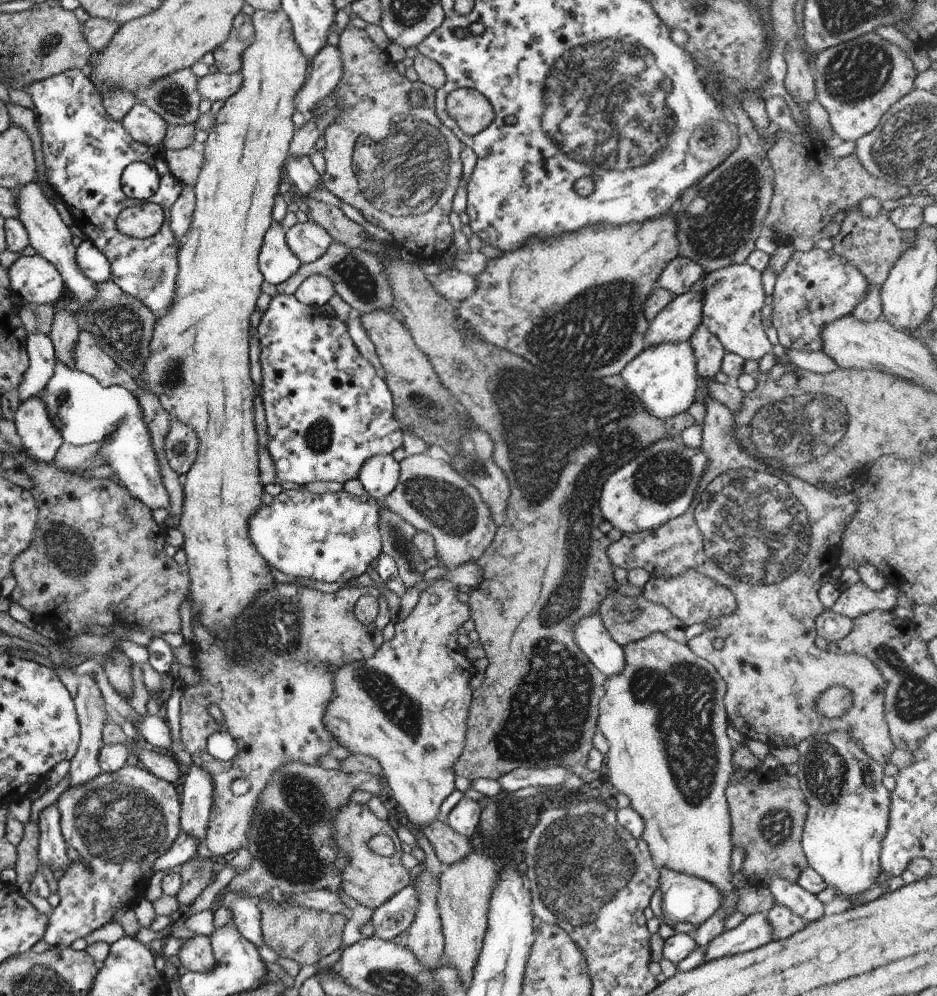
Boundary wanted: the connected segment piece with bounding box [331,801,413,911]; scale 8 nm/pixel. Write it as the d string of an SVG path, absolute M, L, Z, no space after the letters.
M347 801L347 804L339 807L339 814L333 818L333 842L339 850L340 856L345 855L347 864L341 870L341 890L348 896L354 898L358 904L371 910L379 908L381 904L387 902L396 892L399 892L404 886L409 885L413 878L412 871L403 868L400 861L399 850L389 858L377 856L367 848L367 840L373 834L385 832L387 836L397 836L395 831L387 820L376 818L366 804L356 804Z

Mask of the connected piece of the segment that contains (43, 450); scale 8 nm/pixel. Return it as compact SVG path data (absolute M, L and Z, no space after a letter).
M41 394L20 402L12 421L24 453L37 463L49 463L63 440L47 416Z

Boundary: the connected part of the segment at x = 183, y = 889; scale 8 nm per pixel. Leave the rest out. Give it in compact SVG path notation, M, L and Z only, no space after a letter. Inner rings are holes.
M205 852L203 855L195 855L179 866L177 873L181 884L179 892L174 896L178 904L188 907L211 882L213 860L214 858Z

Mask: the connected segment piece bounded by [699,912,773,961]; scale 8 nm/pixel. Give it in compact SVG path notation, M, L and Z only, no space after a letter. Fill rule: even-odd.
M755 913L747 915L735 928L715 936L709 944L701 945L705 961L715 960L735 953L755 950L768 942L771 938L771 926L767 922L767 914Z

